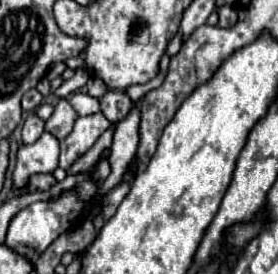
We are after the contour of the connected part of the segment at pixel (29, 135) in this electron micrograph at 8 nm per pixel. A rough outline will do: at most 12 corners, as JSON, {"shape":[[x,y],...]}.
{"shape":[[30,114],[22,128],[22,142],[32,144],[44,132],[44,120]]}

